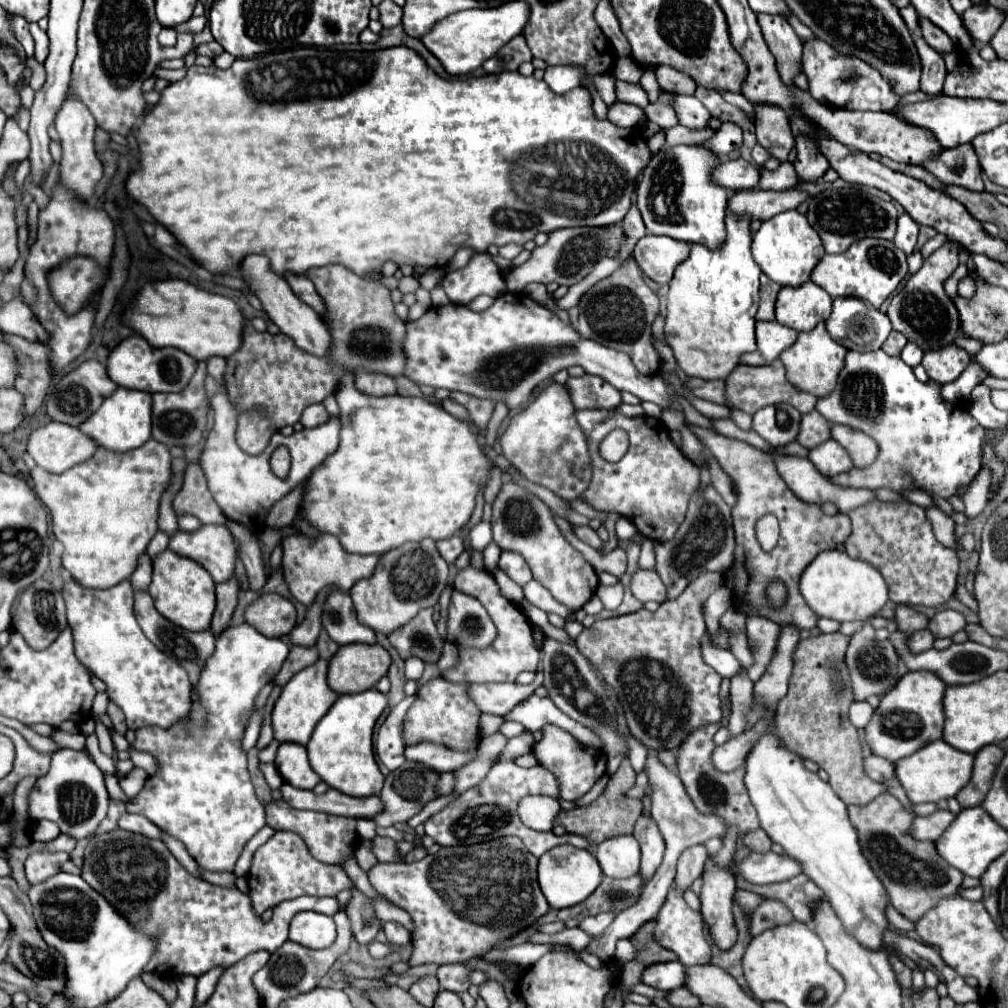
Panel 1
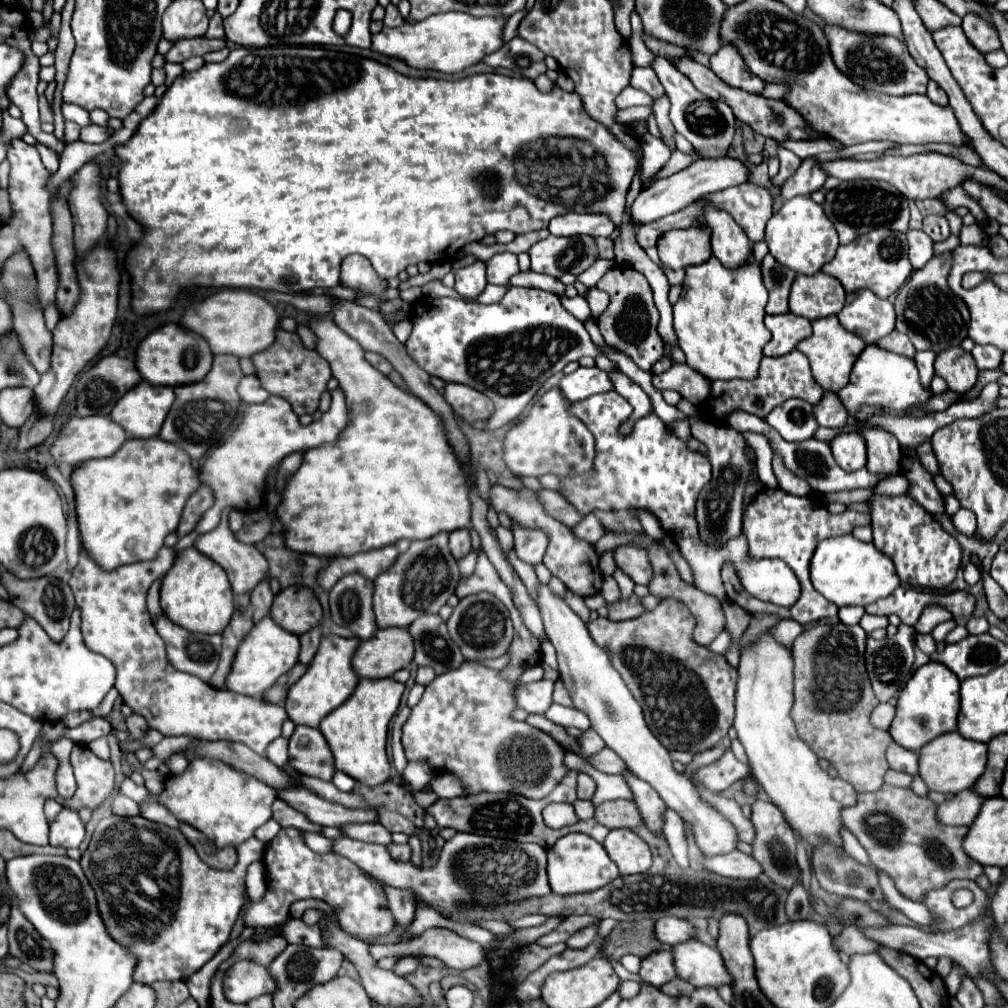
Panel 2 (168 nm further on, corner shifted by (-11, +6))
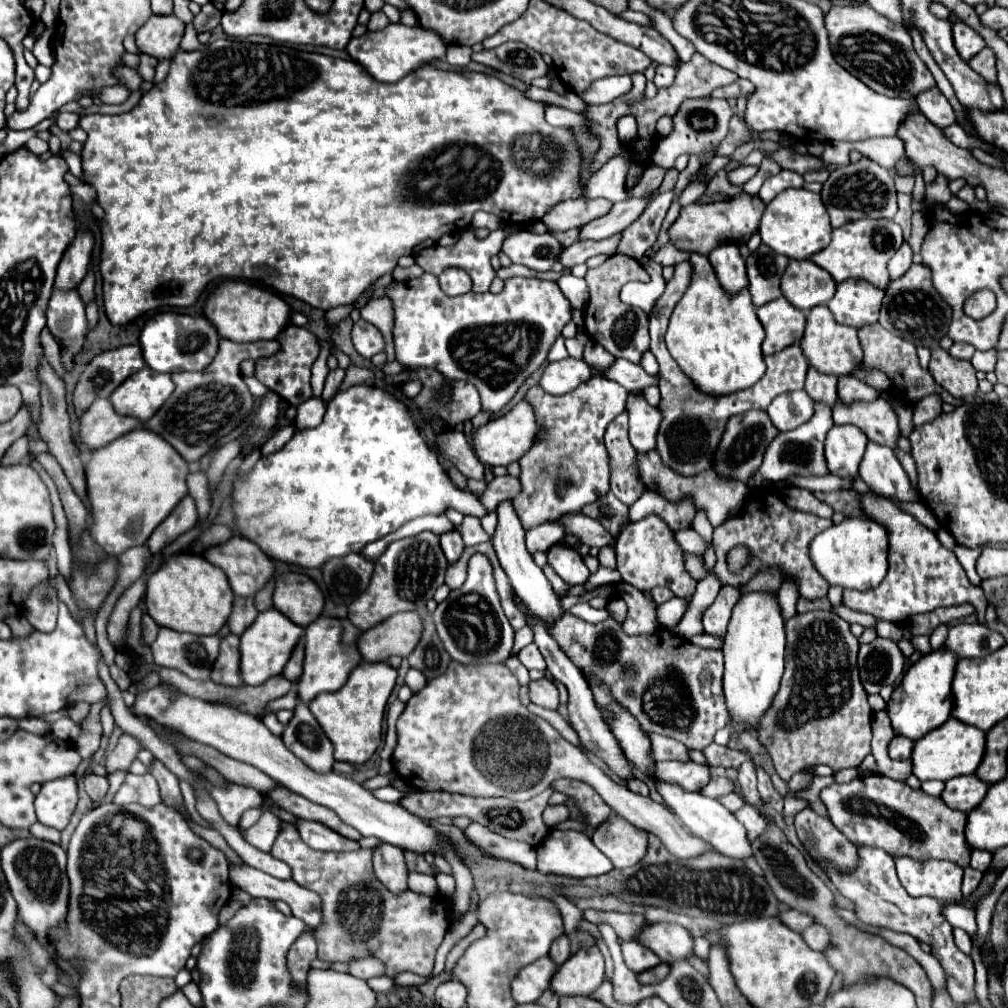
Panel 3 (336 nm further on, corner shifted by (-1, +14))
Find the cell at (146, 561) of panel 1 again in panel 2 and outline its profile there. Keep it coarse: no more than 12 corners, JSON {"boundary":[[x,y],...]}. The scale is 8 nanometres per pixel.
{"boundary":[[156,580],[148,590],[148,612],[156,620],[162,608],[158,604],[160,582]]}

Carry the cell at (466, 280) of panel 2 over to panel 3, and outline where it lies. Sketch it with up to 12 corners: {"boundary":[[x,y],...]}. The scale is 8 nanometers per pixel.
{"boundary":[[446,268],[440,288],[448,296],[472,290],[472,280],[462,268]]}

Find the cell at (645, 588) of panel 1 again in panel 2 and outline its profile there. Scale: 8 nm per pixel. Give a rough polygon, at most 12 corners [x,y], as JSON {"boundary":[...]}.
{"boundary":[[636,546],[614,548],[614,560],[636,584],[648,584],[648,552]]}

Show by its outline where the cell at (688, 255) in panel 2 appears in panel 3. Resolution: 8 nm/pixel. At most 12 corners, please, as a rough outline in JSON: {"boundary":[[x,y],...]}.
{"boundary":[[746,192],[690,204],[668,228],[678,250],[748,240],[766,204]]}

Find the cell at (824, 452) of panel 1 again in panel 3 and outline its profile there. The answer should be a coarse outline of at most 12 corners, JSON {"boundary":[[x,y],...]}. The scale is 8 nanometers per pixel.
{"boundary":[[832,426],[824,446],[830,472],[858,476],[860,428]]}

